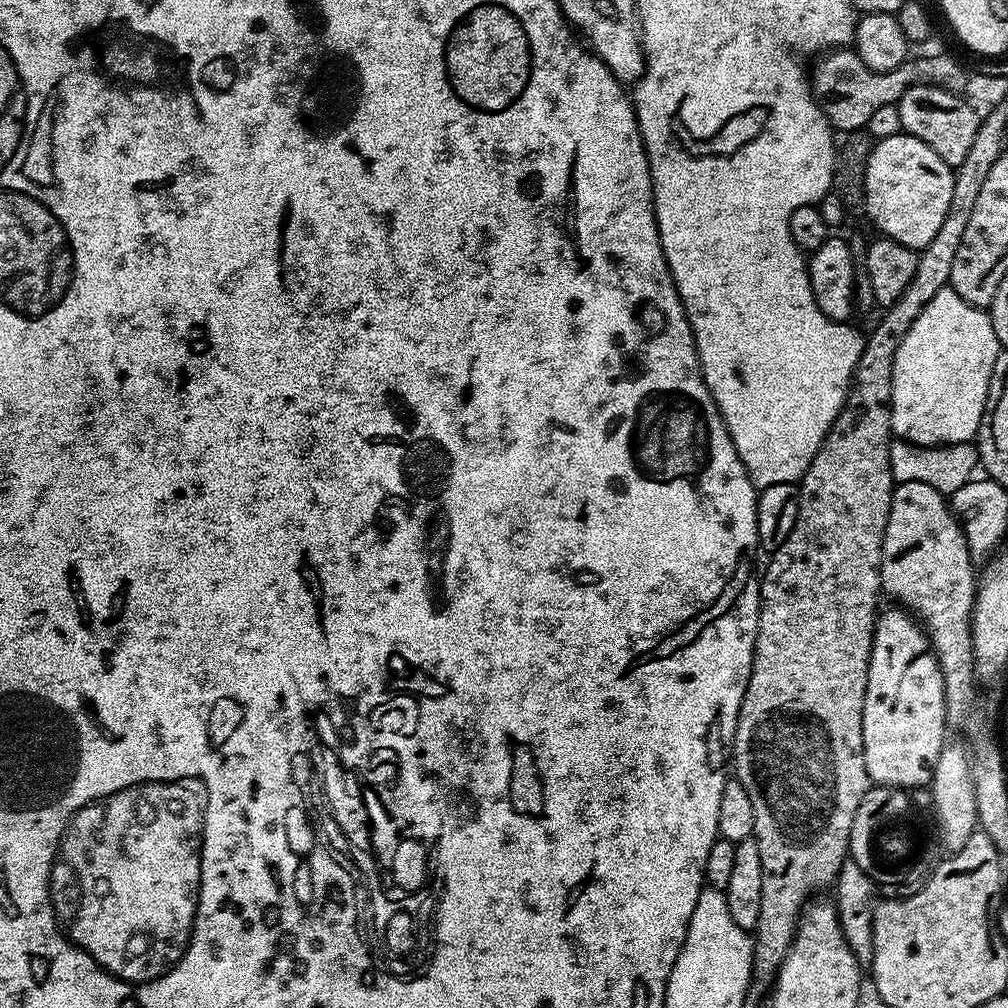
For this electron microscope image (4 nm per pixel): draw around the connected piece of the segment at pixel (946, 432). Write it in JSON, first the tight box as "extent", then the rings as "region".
{"extent":[892,286,1001,446],"region":[[[951,286],[938,290],[914,318],[896,351],[892,435],[910,444],[943,446],[977,439],[994,362],[1001,351],[991,315],[962,302]]]}

